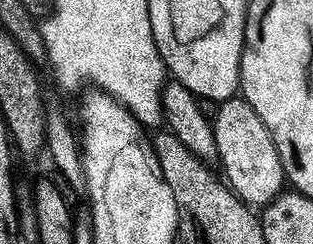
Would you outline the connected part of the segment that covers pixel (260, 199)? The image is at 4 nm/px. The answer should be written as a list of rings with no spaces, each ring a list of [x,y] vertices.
[[[234,96],[220,104],[222,106],[218,108],[217,115],[212,115],[211,121],[219,166],[225,169],[224,181],[250,207],[264,208],[282,193],[287,182],[277,146],[269,135],[269,129],[247,99]]]

